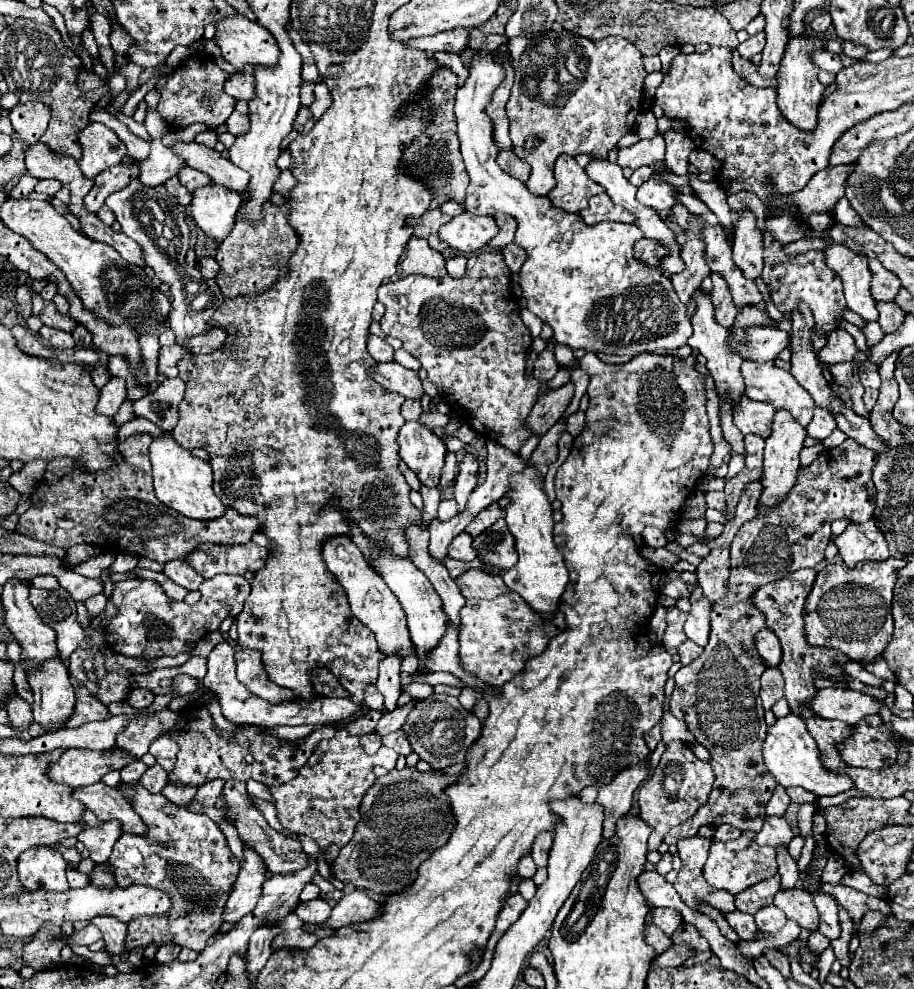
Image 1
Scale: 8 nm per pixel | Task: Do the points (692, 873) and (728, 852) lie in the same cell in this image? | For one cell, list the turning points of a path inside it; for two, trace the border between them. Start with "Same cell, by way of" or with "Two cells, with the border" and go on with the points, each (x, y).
Two cells, with the border (711, 839), (708, 856), (702, 869), (704, 879), (712, 887), (726, 890), (735, 896)

